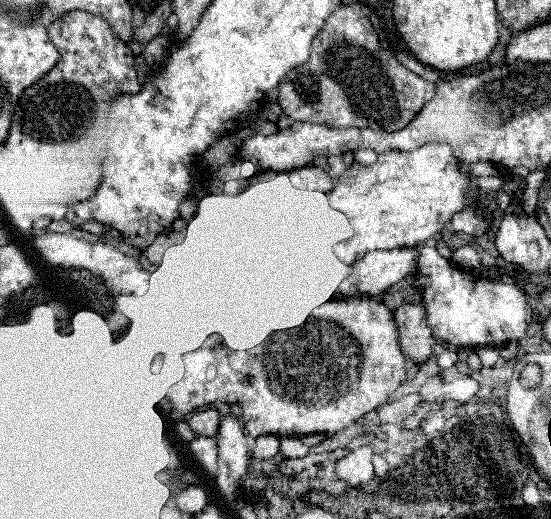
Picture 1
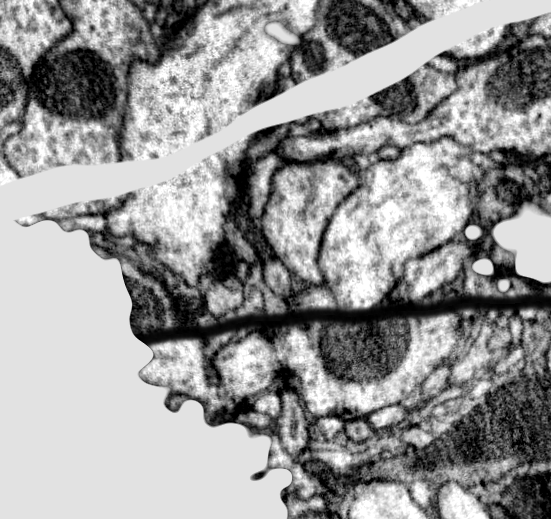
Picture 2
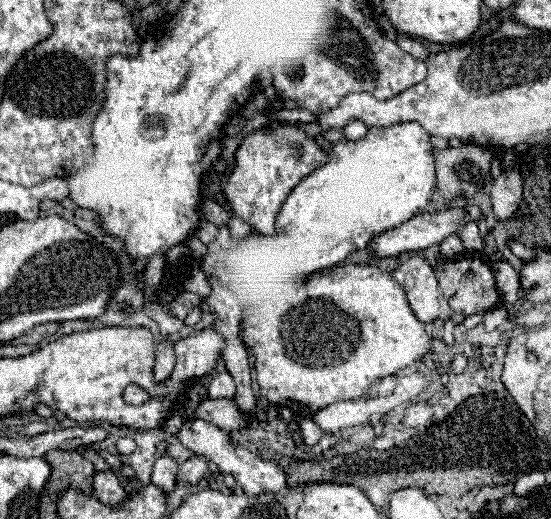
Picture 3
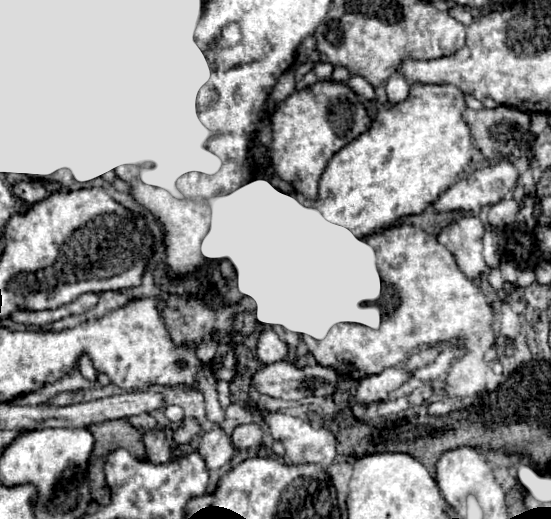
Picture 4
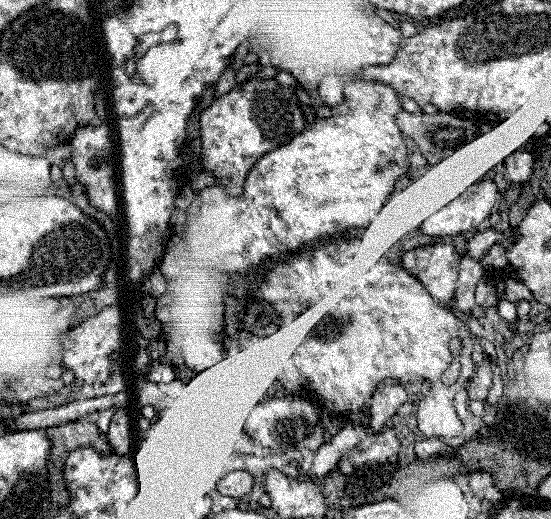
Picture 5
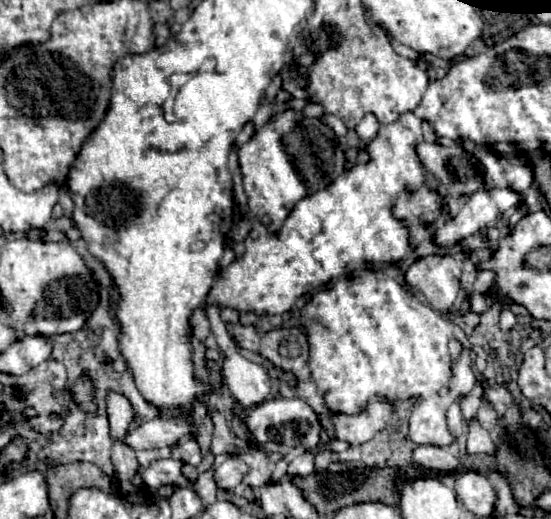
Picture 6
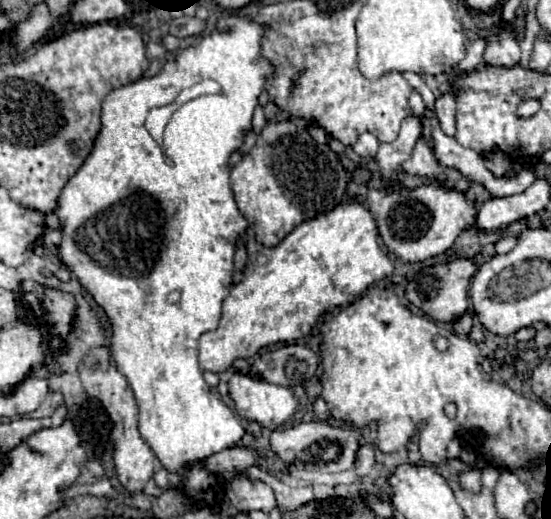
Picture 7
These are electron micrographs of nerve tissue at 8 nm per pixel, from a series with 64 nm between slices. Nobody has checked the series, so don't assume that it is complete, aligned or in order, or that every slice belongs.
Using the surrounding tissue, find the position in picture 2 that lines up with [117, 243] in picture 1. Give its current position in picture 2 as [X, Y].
[162, 255]

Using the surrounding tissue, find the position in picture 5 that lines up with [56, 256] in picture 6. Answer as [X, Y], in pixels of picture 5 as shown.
[53, 217]

